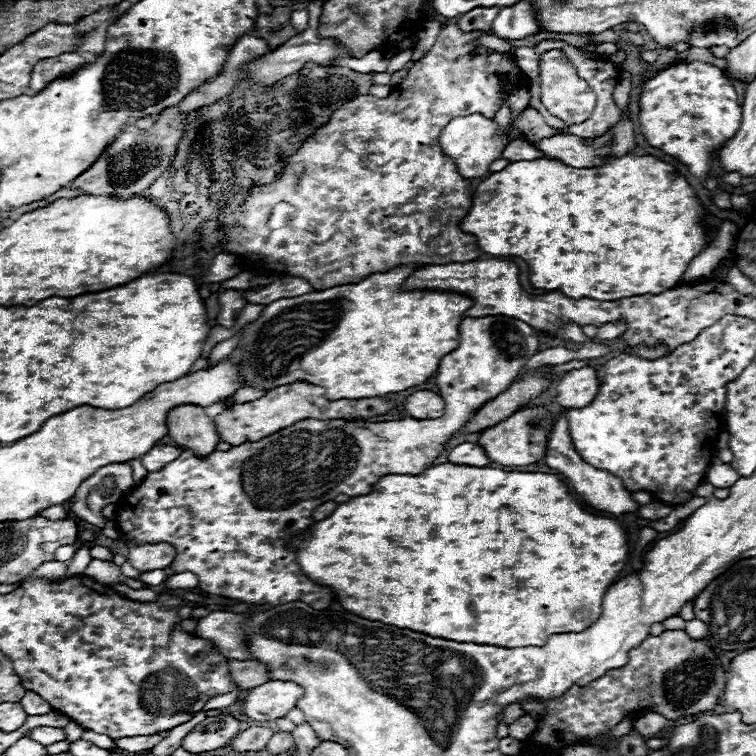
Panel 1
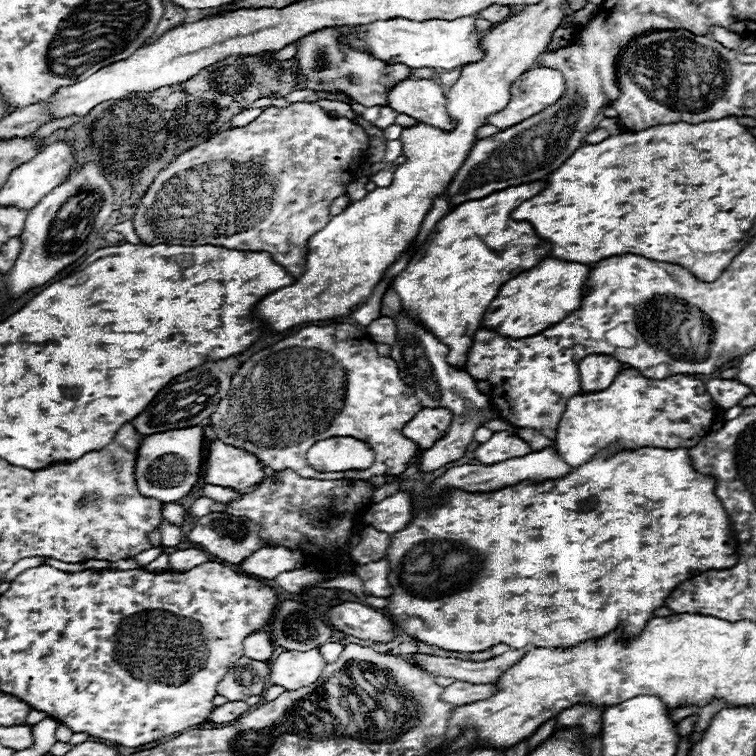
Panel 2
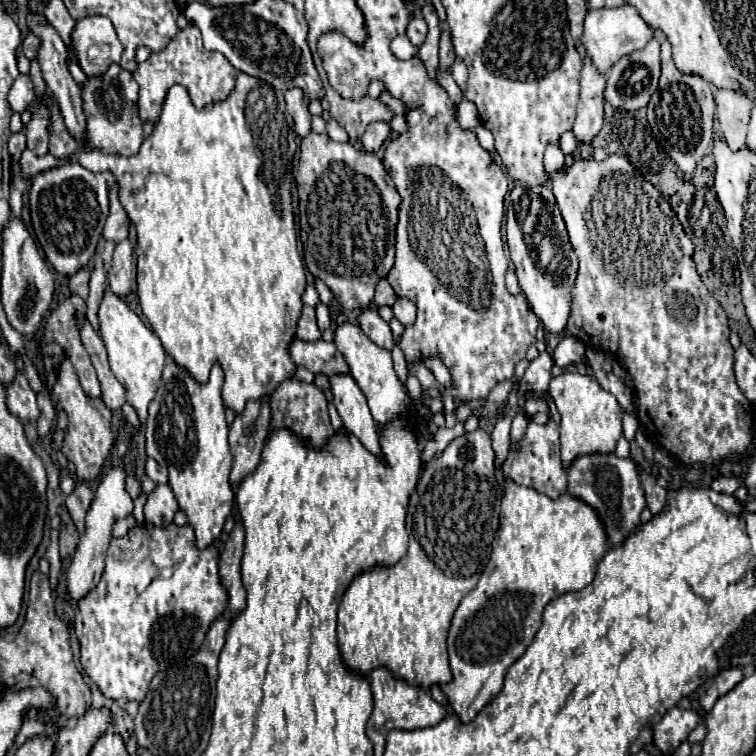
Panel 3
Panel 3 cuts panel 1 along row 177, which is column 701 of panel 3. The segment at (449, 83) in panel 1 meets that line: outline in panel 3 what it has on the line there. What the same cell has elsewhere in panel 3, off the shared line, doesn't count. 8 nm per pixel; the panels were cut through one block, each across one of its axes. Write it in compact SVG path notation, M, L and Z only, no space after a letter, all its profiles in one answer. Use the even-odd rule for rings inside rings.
M614 154L608 156L604 162L596 162L596 160L580 160L574 162L572 168L568 168L566 172L554 172L552 174L552 192L558 200L558 206L562 210L562 218L566 222L568 228L568 236L570 242L574 246L574 252L578 256L580 268L574 280L574 288L570 292L572 296L572 306L570 306L570 318L568 318L568 332L572 336L576 336L580 342L584 342L586 346L596 346L602 352L612 354L632 376L634 380L634 388L636 388L636 408L638 408L638 420L640 426L644 430L644 434L658 446L666 448L672 456L676 456L678 460L682 460L684 464L694 464L694 462L704 462L709 464L706 473L714 479L720 478L718 472L714 470L724 458L743 458L748 446L748 432L752 430L752 404L748 402L748 398L744 396L744 392L738 388L736 378L734 378L734 370L732 370L732 358L734 358L734 348L728 342L730 336L730 328L728 328L728 318L726 312L722 310L720 302L706 290L706 286L702 284L700 276L696 274L694 262L692 262L692 254L694 254L694 244L690 242L690 238L684 234L676 214L672 212L670 204L662 198L662 194L642 178L642 174L638 170L634 170L634 166L628 162L628 158L624 154Z

